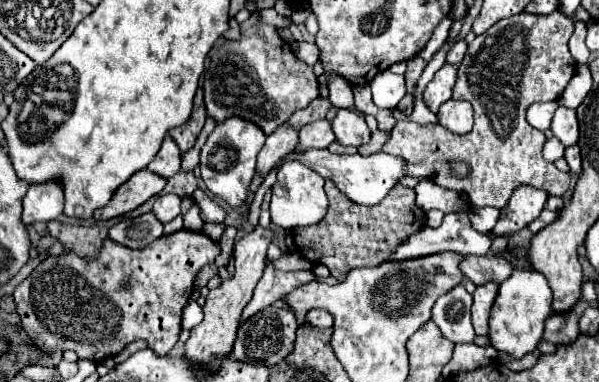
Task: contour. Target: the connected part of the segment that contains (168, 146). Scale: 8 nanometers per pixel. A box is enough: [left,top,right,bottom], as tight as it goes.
[149,136,181,178]

